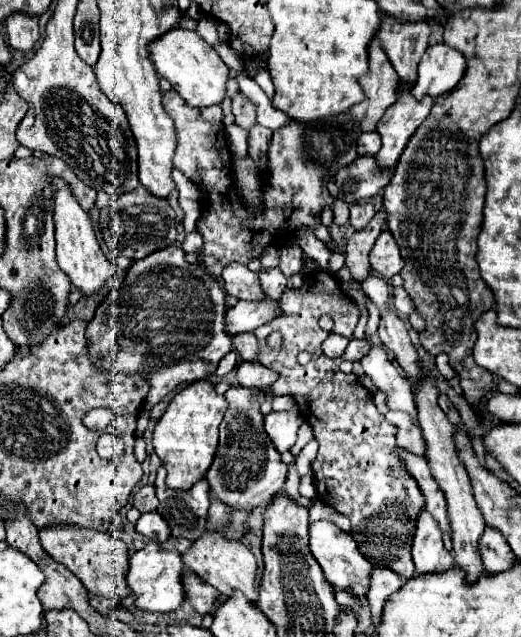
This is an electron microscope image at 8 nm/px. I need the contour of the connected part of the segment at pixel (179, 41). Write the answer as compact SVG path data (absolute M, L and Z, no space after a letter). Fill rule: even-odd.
M175 26L161 34L159 38L149 42L149 60L153 62L155 70L173 84L177 94L189 106L211 106L219 104L225 98L225 82L227 82L227 64L219 58L213 46L209 46L195 30L185 30Z

